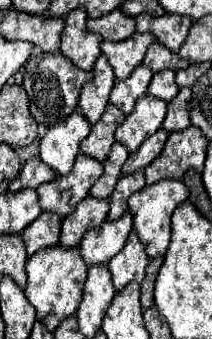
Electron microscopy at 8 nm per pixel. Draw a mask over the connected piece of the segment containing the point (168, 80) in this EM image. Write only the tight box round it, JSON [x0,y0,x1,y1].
[147,70,179,102]

